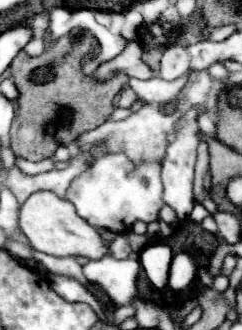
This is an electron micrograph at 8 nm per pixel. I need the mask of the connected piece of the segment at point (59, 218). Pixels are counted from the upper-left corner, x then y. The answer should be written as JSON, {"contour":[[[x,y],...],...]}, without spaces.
{"contour":[[[51,191],[33,193],[25,201],[25,205],[19,211],[19,227],[27,235],[33,249],[55,257],[83,255],[87,259],[101,259],[109,255],[109,243],[101,237],[101,233],[75,213],[75,207],[71,201],[61,199]]]}

